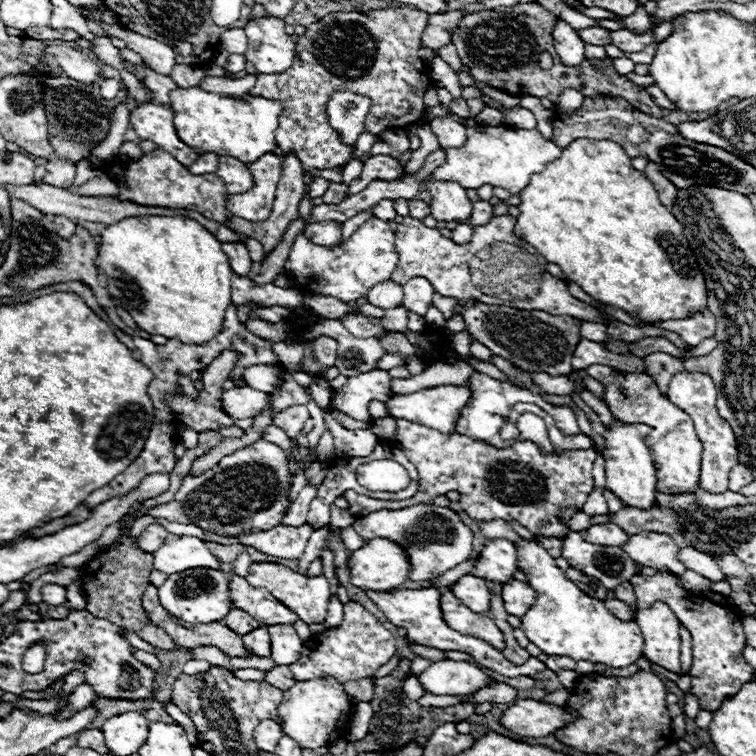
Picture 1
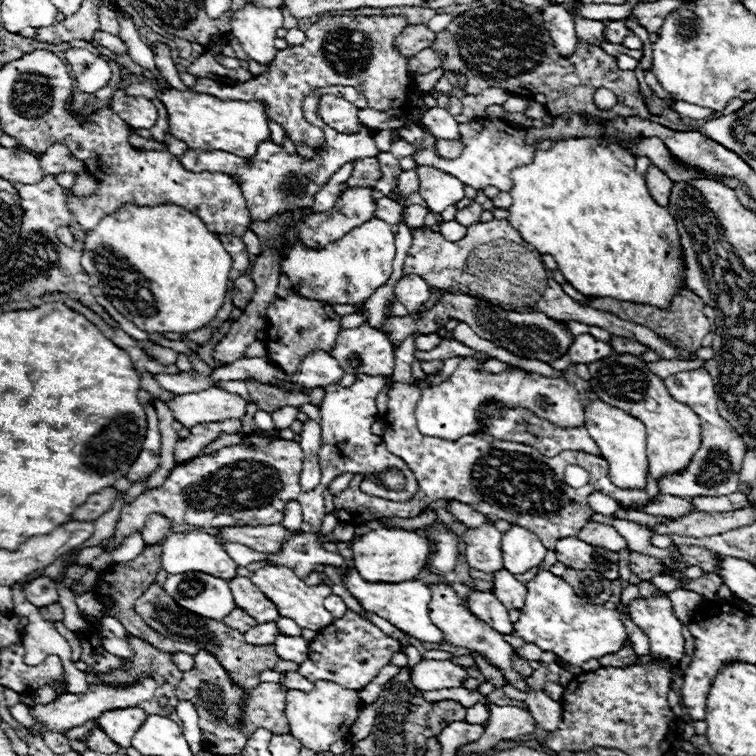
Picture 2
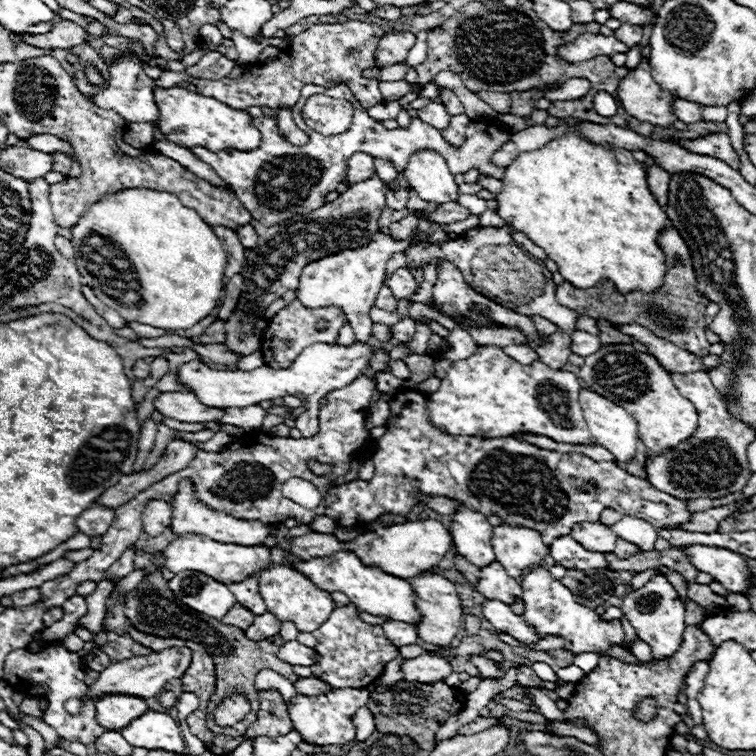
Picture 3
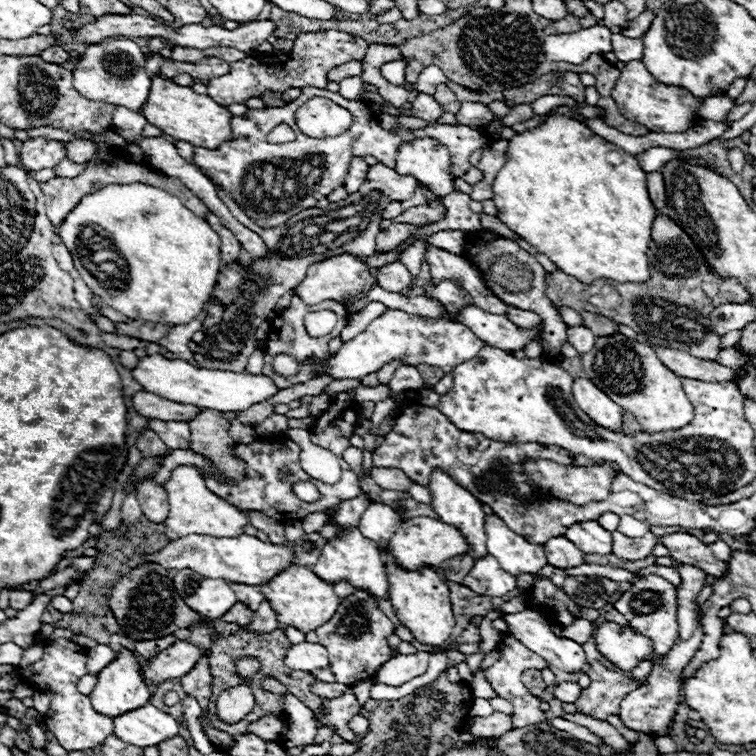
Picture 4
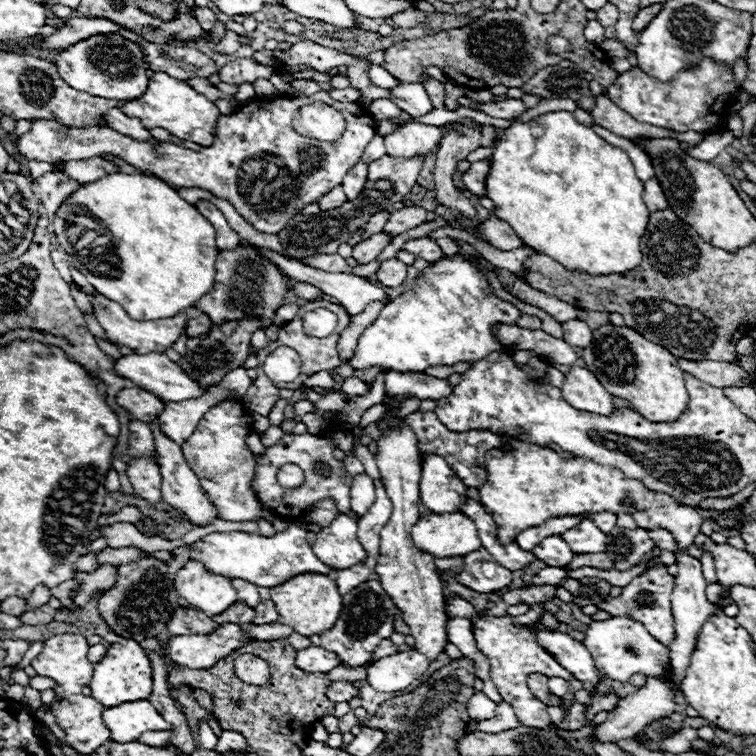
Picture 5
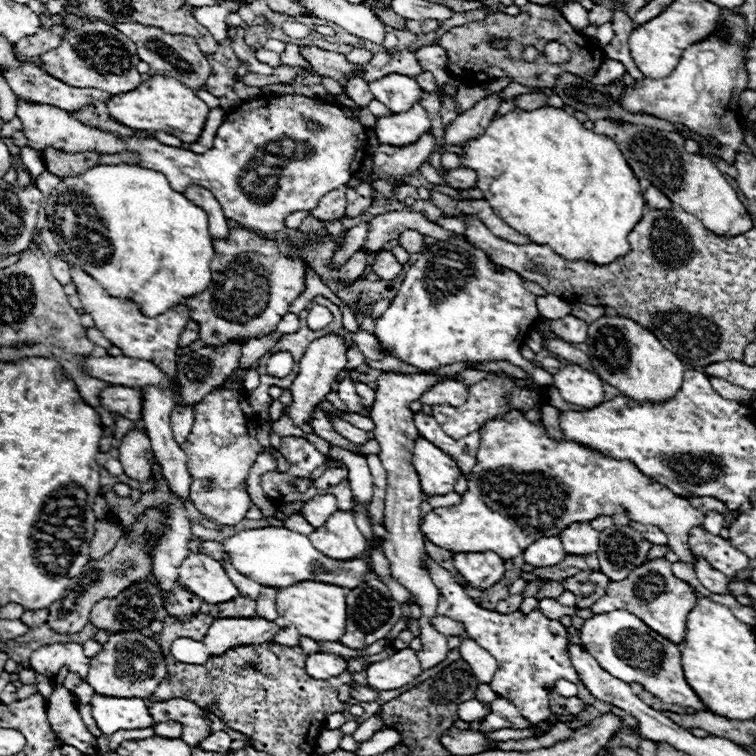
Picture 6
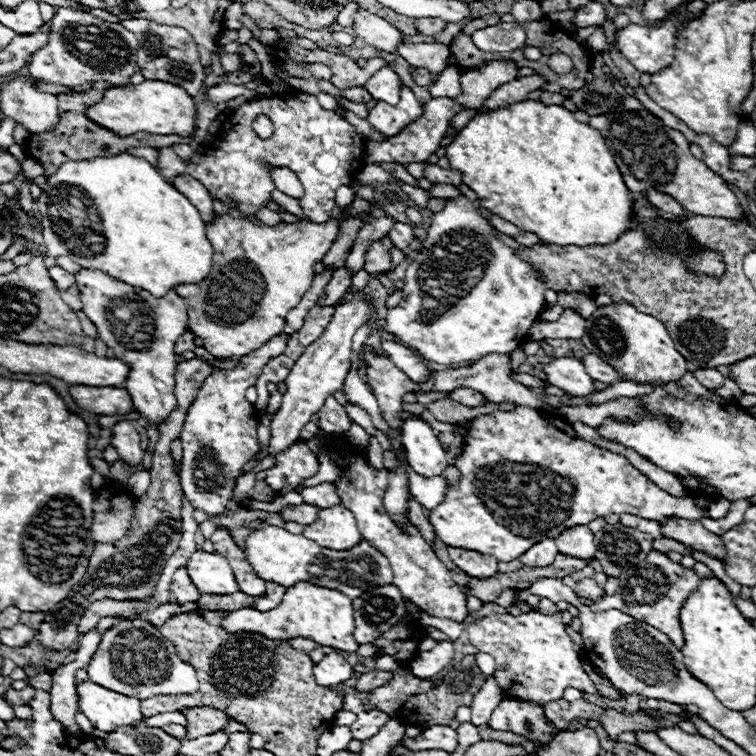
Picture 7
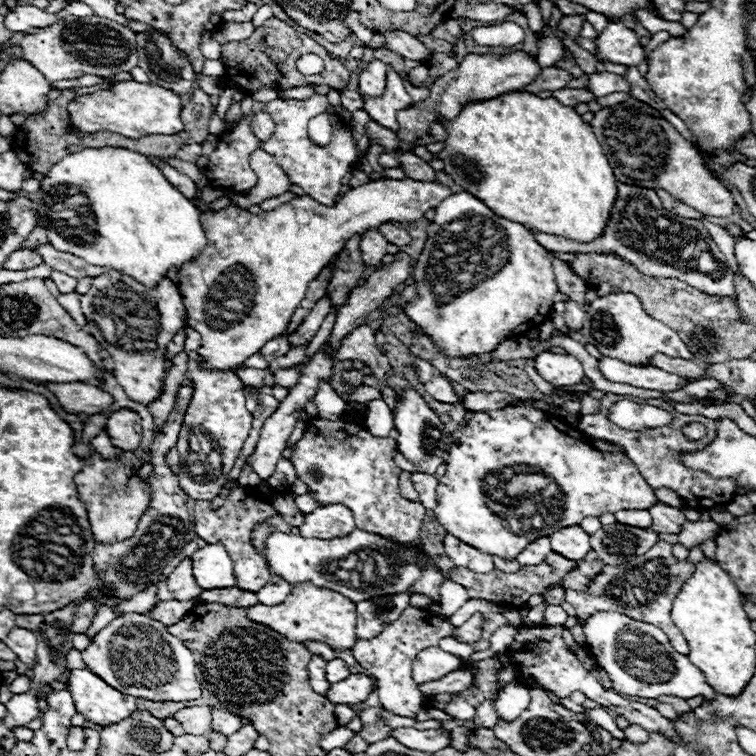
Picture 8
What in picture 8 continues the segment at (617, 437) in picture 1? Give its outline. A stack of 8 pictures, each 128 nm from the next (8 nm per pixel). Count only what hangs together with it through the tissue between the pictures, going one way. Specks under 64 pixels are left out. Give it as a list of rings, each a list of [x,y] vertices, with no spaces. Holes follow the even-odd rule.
[[[542,352],[534,358],[536,372],[550,384],[558,388],[568,388],[572,384],[580,384],[584,378],[584,368],[578,358],[570,354],[554,354]]]

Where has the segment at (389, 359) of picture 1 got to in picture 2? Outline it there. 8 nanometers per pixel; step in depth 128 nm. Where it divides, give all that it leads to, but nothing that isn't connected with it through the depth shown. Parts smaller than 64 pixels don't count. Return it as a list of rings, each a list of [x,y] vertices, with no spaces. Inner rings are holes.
[[[456,290],[440,292],[438,302],[430,310],[426,310],[424,314],[394,316],[390,320],[384,320],[382,332],[386,332],[392,342],[402,342],[412,332],[426,334],[426,336],[436,334],[436,330],[442,328],[448,322],[448,318],[456,318],[460,322],[466,322],[480,338],[490,340],[500,348],[506,348],[506,350],[510,350],[514,354],[520,354],[520,356],[538,358],[542,362],[556,360],[556,356],[562,356],[574,340],[574,336],[566,328],[562,328],[560,322],[548,318],[542,312],[522,312],[520,314],[520,312],[504,310],[500,306],[494,306],[494,304],[482,300],[482,298],[472,298],[472,296],[456,292]]]

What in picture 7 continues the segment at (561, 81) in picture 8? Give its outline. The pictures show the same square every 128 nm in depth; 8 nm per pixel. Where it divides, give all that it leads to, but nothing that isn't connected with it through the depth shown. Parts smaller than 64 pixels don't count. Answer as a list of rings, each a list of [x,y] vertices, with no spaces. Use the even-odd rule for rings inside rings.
[[[524,76],[518,78],[514,82],[508,82],[504,86],[500,86],[498,90],[494,90],[490,94],[490,98],[486,100],[484,108],[498,108],[498,106],[508,106],[514,102],[522,102],[526,100],[526,96],[538,88],[542,88],[548,80],[544,76]]]

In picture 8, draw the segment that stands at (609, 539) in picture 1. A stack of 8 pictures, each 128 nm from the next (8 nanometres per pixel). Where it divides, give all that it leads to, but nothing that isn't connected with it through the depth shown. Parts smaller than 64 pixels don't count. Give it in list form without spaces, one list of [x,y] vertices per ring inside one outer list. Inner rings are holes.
[[[566,526],[550,534],[552,552],[568,560],[582,560],[590,552],[590,536],[580,526]]]

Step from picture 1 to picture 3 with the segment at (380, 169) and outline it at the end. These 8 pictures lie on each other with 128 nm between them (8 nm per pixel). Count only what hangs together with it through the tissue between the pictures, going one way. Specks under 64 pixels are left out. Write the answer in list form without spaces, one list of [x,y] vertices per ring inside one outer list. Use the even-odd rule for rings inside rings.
[[[362,152],[354,154],[350,160],[348,160],[348,184],[358,184],[362,180],[368,180],[372,174],[374,174],[374,160],[372,156],[366,156]]]

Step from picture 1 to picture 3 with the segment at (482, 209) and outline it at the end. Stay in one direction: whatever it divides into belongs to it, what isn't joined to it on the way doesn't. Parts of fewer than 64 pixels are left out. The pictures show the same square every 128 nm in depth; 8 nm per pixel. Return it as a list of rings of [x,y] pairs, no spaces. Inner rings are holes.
[[[446,202],[446,204],[440,204],[436,212],[418,214],[418,218],[426,218],[428,222],[438,222],[438,224],[458,222],[458,220],[464,220],[468,216],[470,216],[470,212],[464,206],[460,206],[458,202]]]

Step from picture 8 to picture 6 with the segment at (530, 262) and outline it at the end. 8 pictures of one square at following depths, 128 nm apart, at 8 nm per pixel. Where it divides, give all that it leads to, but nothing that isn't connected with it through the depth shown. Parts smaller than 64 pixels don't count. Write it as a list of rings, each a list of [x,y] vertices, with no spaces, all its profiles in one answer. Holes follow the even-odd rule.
[[[450,238],[438,240],[436,244],[428,244],[426,252],[420,252],[420,258],[410,266],[404,276],[404,282],[394,296],[388,310],[376,320],[374,336],[388,350],[390,356],[404,360],[418,370],[434,370],[440,366],[468,362],[468,360],[508,360],[530,372],[530,382],[540,386],[552,386],[552,376],[534,366],[532,362],[520,356],[522,338],[530,332],[532,322],[538,320],[536,296],[524,288],[524,278],[510,270],[500,268],[490,260],[490,256],[476,248],[468,240]]]

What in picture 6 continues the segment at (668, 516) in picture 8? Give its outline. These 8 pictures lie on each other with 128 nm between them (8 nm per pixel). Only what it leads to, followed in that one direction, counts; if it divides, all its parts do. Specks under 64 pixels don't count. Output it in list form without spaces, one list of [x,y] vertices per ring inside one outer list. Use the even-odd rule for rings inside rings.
[[[702,526],[690,528],[688,544],[690,544],[690,550],[698,558],[708,560],[712,564],[712,568],[720,570],[728,578],[734,578],[734,572],[746,568],[746,564],[748,564],[748,558],[742,552],[738,552],[728,540],[710,534]]]

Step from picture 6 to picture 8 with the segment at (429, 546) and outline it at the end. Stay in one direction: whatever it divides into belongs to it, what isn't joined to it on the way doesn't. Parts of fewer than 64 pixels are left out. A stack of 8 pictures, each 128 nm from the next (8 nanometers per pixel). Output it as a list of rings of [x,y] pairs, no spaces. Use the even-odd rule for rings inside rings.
[[[402,472],[400,474],[400,492],[402,492],[402,496],[406,496],[408,500],[418,500],[418,494],[416,494],[416,490],[414,490],[414,484],[412,484],[412,480],[410,480],[412,476],[410,476],[410,472]]]

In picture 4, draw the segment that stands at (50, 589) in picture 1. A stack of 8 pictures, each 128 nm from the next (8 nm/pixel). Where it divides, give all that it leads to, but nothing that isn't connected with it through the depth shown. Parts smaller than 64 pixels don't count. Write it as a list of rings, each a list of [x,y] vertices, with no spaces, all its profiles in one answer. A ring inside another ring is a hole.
[[[12,590],[10,592],[10,608],[22,610],[32,602],[32,594],[26,590]]]

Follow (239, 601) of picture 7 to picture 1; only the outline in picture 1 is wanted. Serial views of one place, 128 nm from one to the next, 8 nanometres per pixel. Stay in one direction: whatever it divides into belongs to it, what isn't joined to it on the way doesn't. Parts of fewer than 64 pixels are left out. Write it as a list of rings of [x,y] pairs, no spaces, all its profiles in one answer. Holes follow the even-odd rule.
[[[232,608],[232,610],[228,612],[228,616],[222,620],[222,624],[226,624],[230,630],[234,630],[234,632],[238,632],[238,634],[248,634],[248,632],[252,632],[254,628],[260,626],[252,616],[248,616],[246,612],[242,612],[242,610],[238,610],[238,608]]]

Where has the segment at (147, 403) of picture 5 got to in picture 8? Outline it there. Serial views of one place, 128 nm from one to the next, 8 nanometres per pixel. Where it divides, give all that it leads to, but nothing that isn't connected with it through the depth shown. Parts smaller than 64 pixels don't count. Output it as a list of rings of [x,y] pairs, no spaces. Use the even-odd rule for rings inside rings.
[[[88,382],[46,384],[46,388],[58,398],[58,404],[68,414],[100,414],[112,404],[112,396]]]

